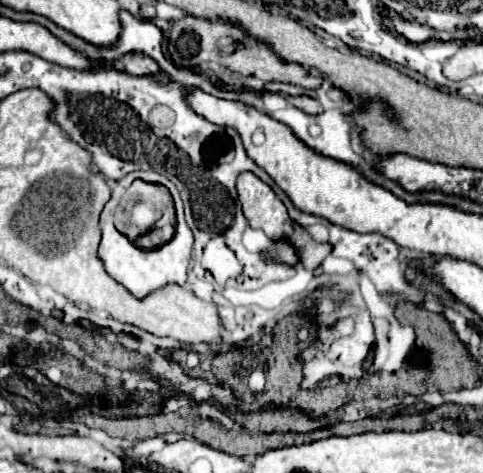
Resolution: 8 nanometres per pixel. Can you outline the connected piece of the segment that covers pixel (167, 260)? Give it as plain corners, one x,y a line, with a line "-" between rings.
114,193
114,197
110,199
110,203
104,207
102,217
100,217
100,231
102,231
102,239
100,239
100,247
98,247
98,257
106,267
106,273
116,279
118,283
122,283
134,297
142,299
146,295
150,295
156,289
162,289
170,283
178,283
184,285
188,279
188,263
190,263
190,253
192,253
192,243
194,243
194,235
190,231
190,227
184,221
184,213
178,201
178,225
176,225
176,233
172,237
172,241
164,243
158,249
152,251
144,251
138,249
136,245
132,245
122,233
118,233
118,229
112,223
112,213
114,213
114,205
118,201
118,193

